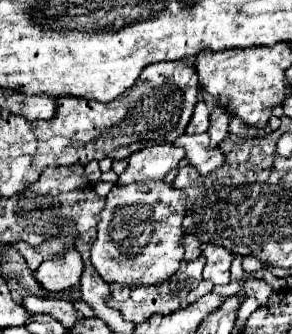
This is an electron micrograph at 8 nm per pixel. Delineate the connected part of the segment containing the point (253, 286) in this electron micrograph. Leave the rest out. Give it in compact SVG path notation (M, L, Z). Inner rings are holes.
M247 278L243 284L243 290L247 292L247 296L255 296L261 306L267 304L269 294L273 292L273 288L265 280L259 280L259 278Z

